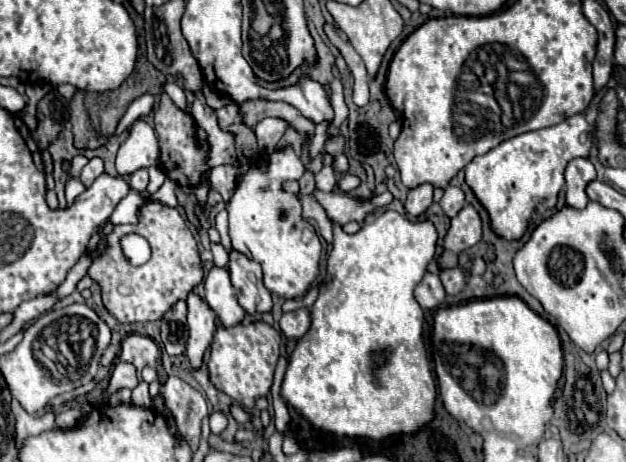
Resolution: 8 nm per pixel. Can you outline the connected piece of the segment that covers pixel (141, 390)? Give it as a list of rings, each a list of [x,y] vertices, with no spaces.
[[[140,382],[132,390],[132,404],[140,406],[140,408],[146,408],[146,410],[152,410],[152,398],[148,394],[148,384],[146,382]]]

